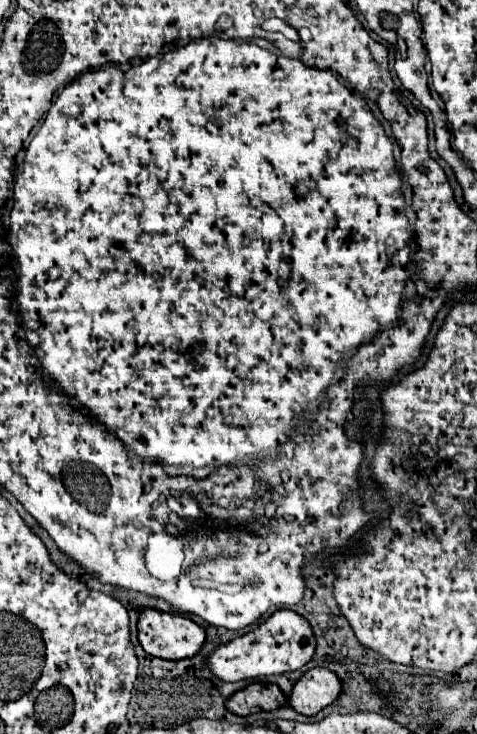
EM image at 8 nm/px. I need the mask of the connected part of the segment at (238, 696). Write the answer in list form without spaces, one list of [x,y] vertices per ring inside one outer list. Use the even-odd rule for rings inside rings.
[[[248,684],[226,700],[226,708],[232,714],[248,716],[254,712],[276,710],[286,704],[286,696],[276,684]]]

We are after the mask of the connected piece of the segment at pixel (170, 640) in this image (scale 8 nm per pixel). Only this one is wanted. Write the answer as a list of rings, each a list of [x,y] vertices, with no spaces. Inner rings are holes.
[[[142,608],[138,614],[138,642],[150,656],[158,656],[164,660],[182,660],[194,656],[202,648],[204,638],[204,628],[200,628],[186,616],[160,612],[156,608]]]

